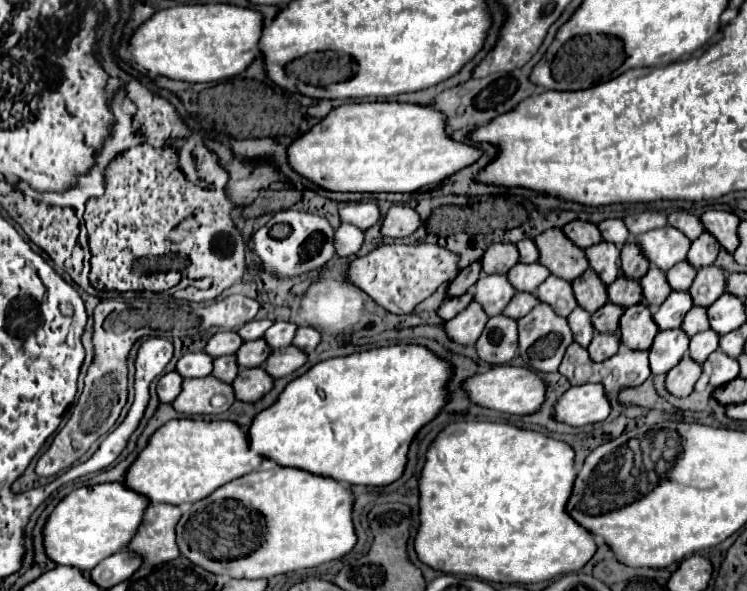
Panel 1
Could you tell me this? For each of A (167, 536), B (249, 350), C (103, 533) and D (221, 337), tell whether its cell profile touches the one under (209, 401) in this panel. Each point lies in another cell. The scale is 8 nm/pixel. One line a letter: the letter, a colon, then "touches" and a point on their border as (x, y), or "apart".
A: apart
B: apart
C: apart
D: apart

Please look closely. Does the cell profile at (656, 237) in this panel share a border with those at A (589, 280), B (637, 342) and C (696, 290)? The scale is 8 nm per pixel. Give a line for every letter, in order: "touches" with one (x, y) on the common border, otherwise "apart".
A: apart
B: apart
C: apart

